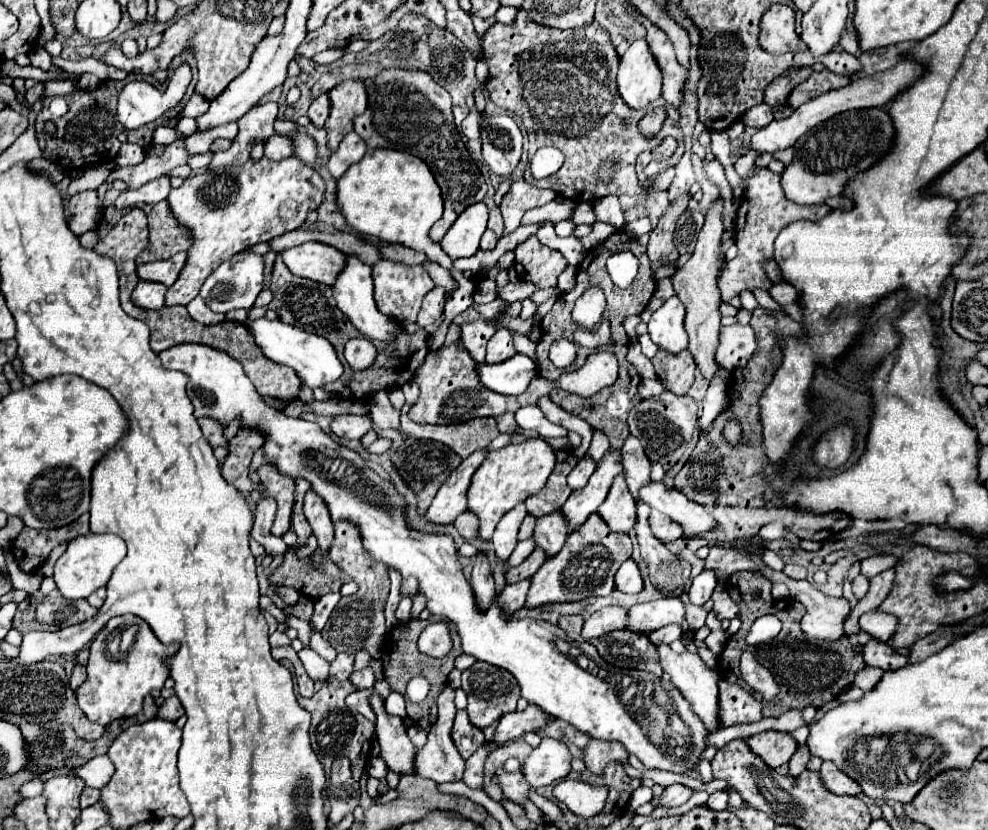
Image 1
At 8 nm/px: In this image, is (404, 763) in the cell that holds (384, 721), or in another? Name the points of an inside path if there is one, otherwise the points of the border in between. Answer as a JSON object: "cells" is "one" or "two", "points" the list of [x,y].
{"cells":"one","points":[[388,745]]}

